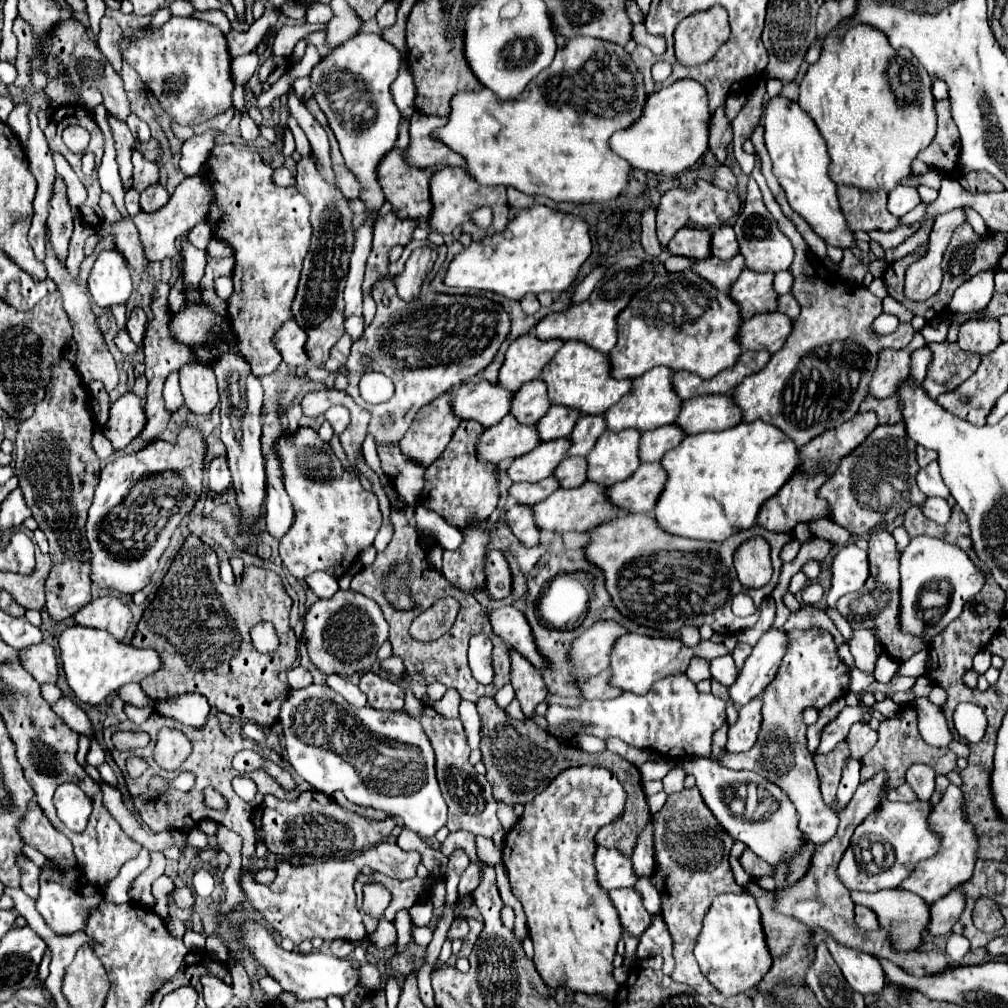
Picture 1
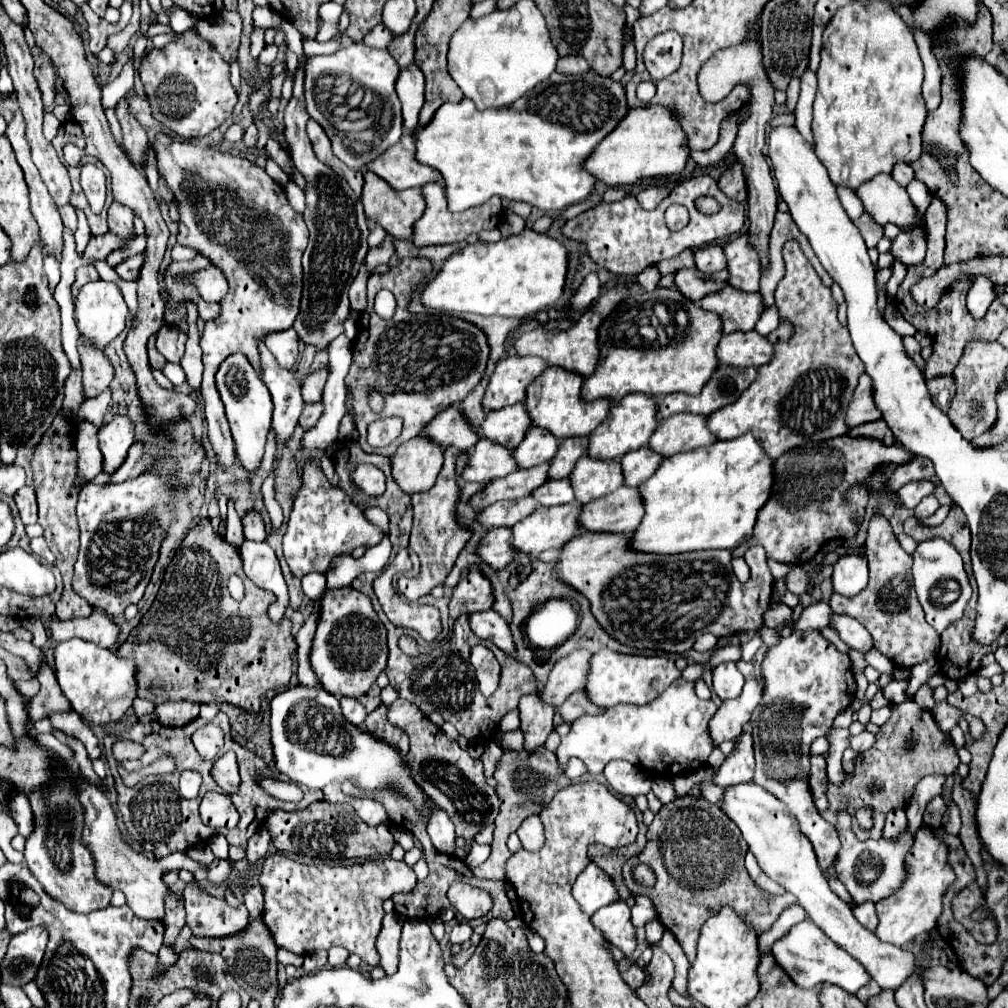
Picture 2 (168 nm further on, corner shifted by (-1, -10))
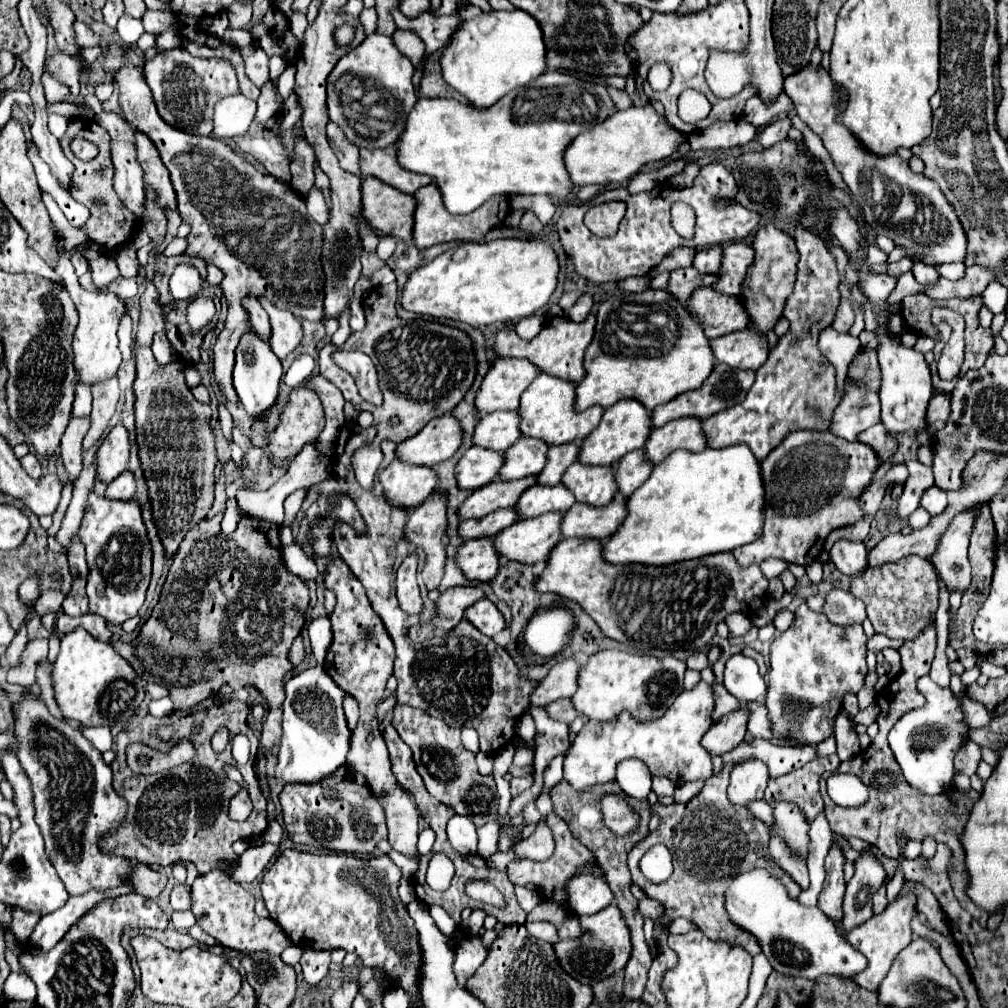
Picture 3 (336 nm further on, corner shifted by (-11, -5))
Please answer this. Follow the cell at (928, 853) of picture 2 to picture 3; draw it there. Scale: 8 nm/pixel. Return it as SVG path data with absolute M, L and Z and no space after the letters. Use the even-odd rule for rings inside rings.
M903 892L899 894L879 916L873 916L871 920L863 922L861 926L853 928L851 932L847 932L847 940L851 940L851 944L855 944L855 948L859 948L867 960L869 960L869 966L865 972L861 972L859 976L855 976L855 982L867 990L877 990L881 980L887 976L889 968L891 968L891 962L895 960L897 952L901 952L909 942L911 942L911 920L919 914L917 910L917 896L915 892Z

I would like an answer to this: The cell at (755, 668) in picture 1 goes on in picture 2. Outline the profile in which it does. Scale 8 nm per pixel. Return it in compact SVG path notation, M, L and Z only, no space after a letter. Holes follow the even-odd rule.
M749 679L743 687L743 693L737 699L723 701L713 719L709 721L709 737L713 737L715 747L723 741L737 739L743 733L745 723L751 719L753 709L763 697L763 685L755 679Z

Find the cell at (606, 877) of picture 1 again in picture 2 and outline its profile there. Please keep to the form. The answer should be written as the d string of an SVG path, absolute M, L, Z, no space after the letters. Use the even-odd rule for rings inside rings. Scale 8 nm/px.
M593 863L577 877L571 893L587 915L593 915L597 909L617 901L617 889L611 877Z

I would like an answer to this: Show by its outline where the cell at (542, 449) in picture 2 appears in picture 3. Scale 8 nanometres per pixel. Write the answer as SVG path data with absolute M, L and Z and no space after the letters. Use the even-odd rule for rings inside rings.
M529 436L519 438L507 452L505 464L499 470L501 480L517 480L529 474L539 474L547 464L547 442Z

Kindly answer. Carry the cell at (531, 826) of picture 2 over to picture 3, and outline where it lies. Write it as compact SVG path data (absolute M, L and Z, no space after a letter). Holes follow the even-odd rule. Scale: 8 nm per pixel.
M545 820L537 822L535 832L515 844L515 854L517 858L531 858L531 860L547 860L555 850L555 840L553 832L547 826Z

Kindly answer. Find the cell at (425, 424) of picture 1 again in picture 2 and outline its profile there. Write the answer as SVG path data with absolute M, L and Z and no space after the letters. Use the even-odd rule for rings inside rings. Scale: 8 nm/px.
M421 435L407 443L401 443L391 457L393 479L399 489L403 489L403 493L407 495L427 491L429 487L433 487L441 465L441 447Z

